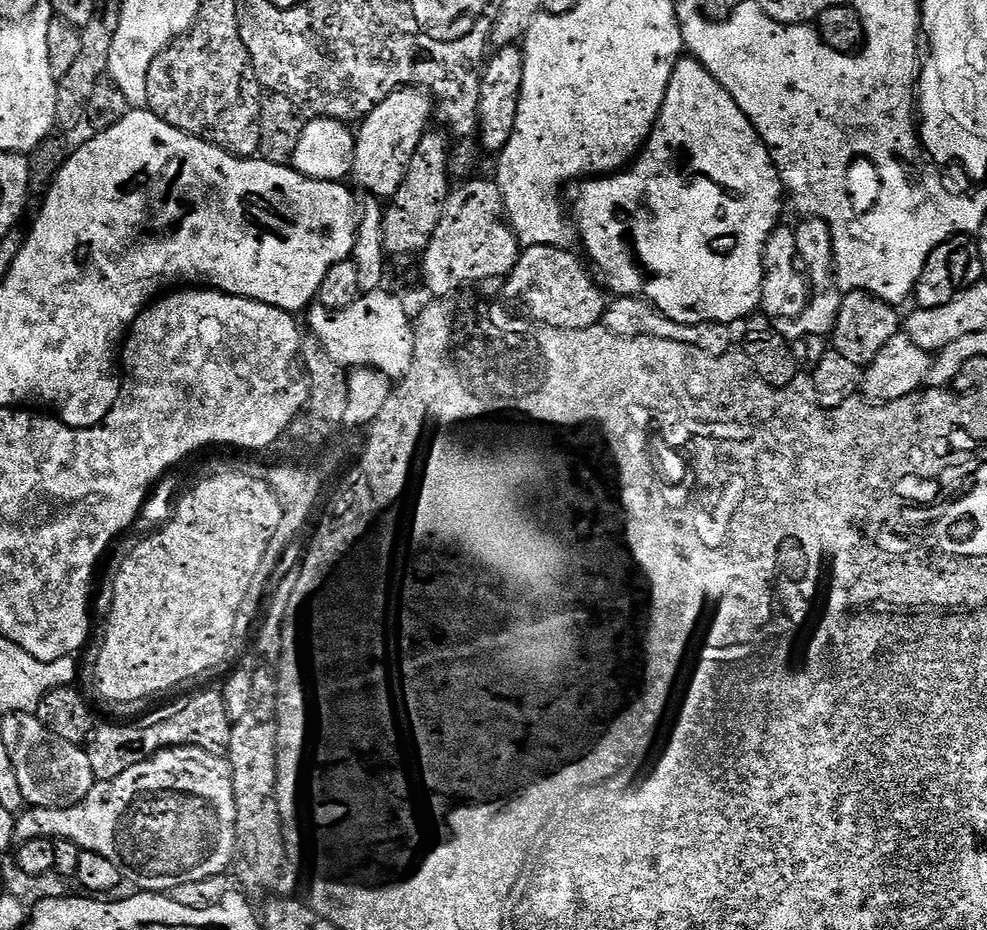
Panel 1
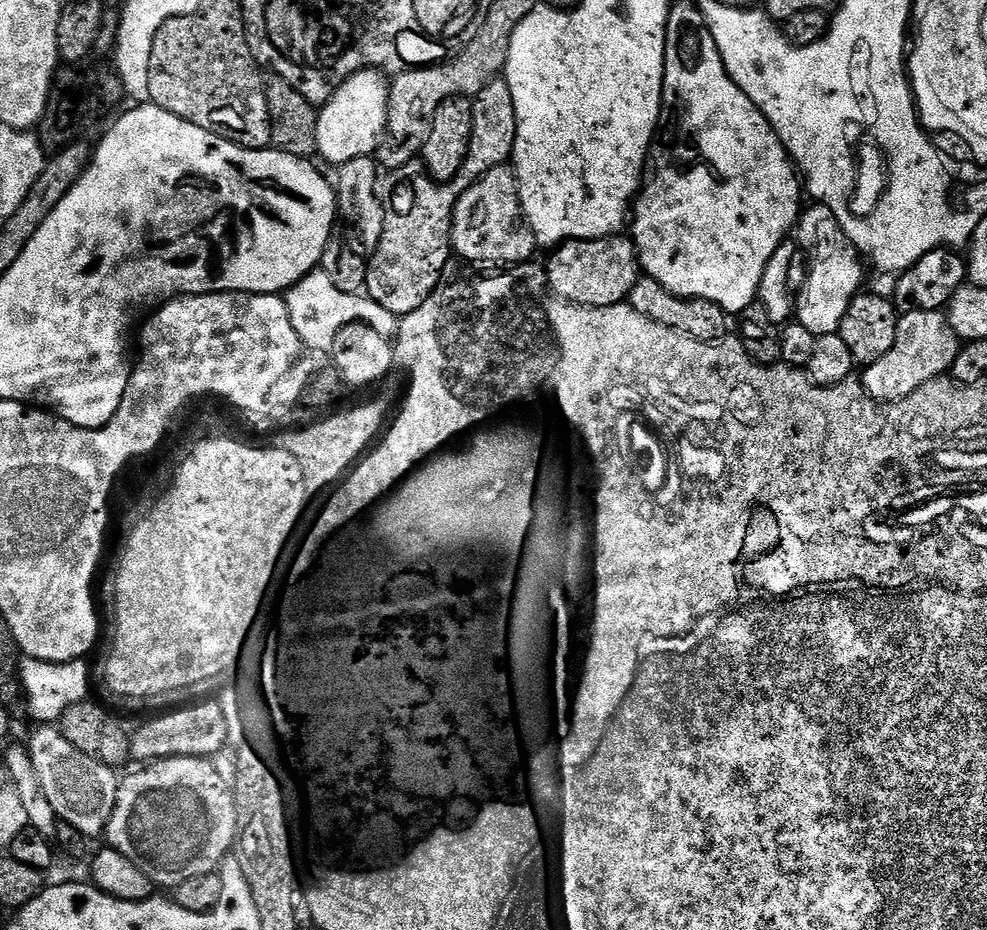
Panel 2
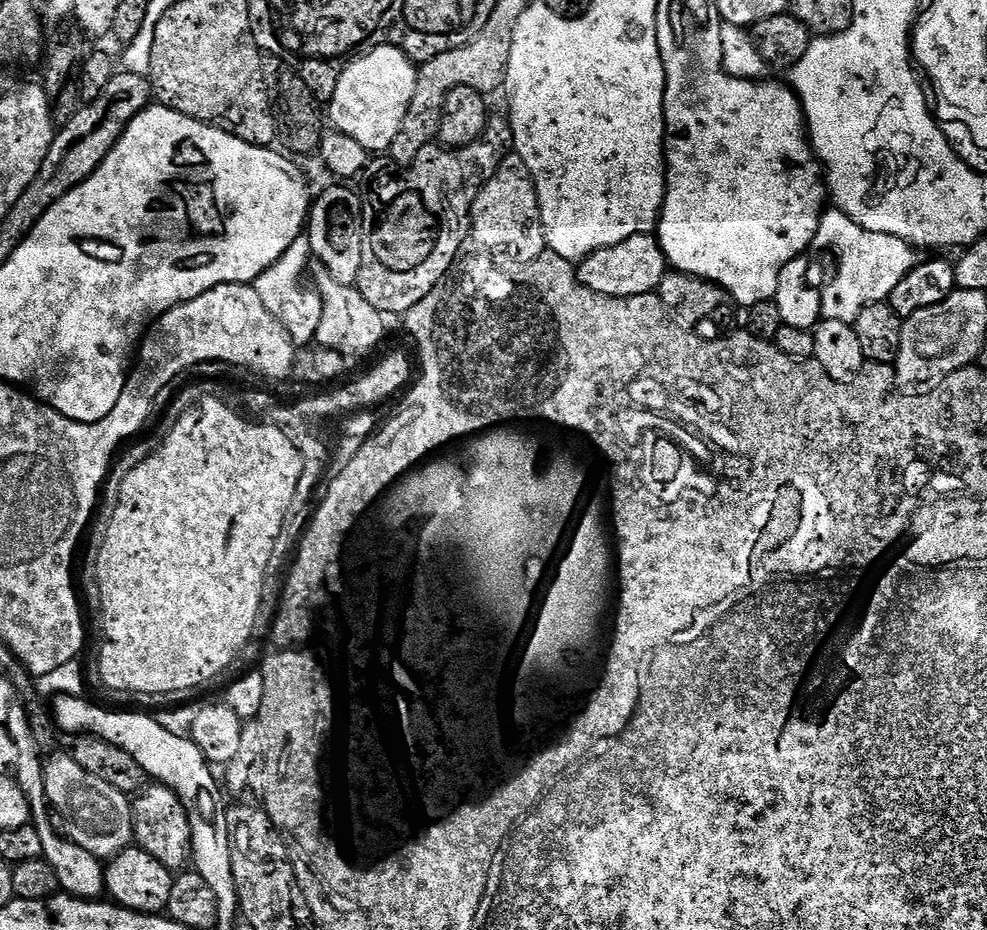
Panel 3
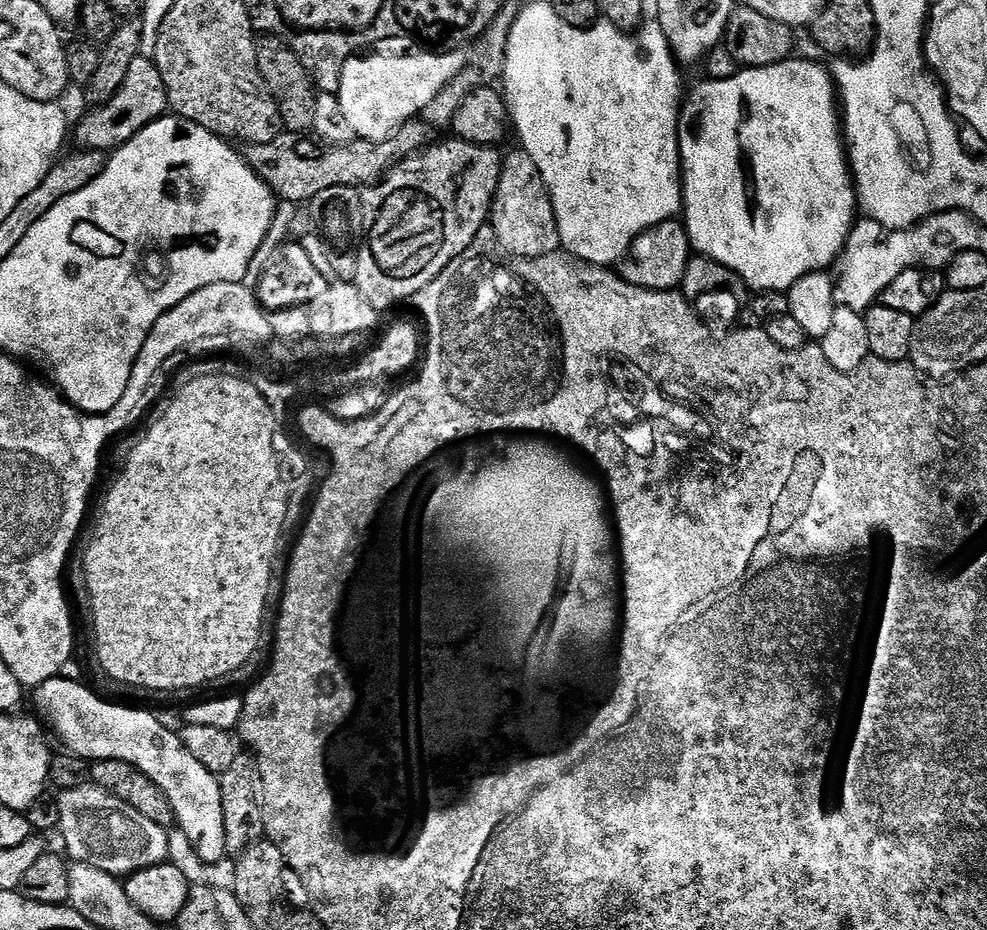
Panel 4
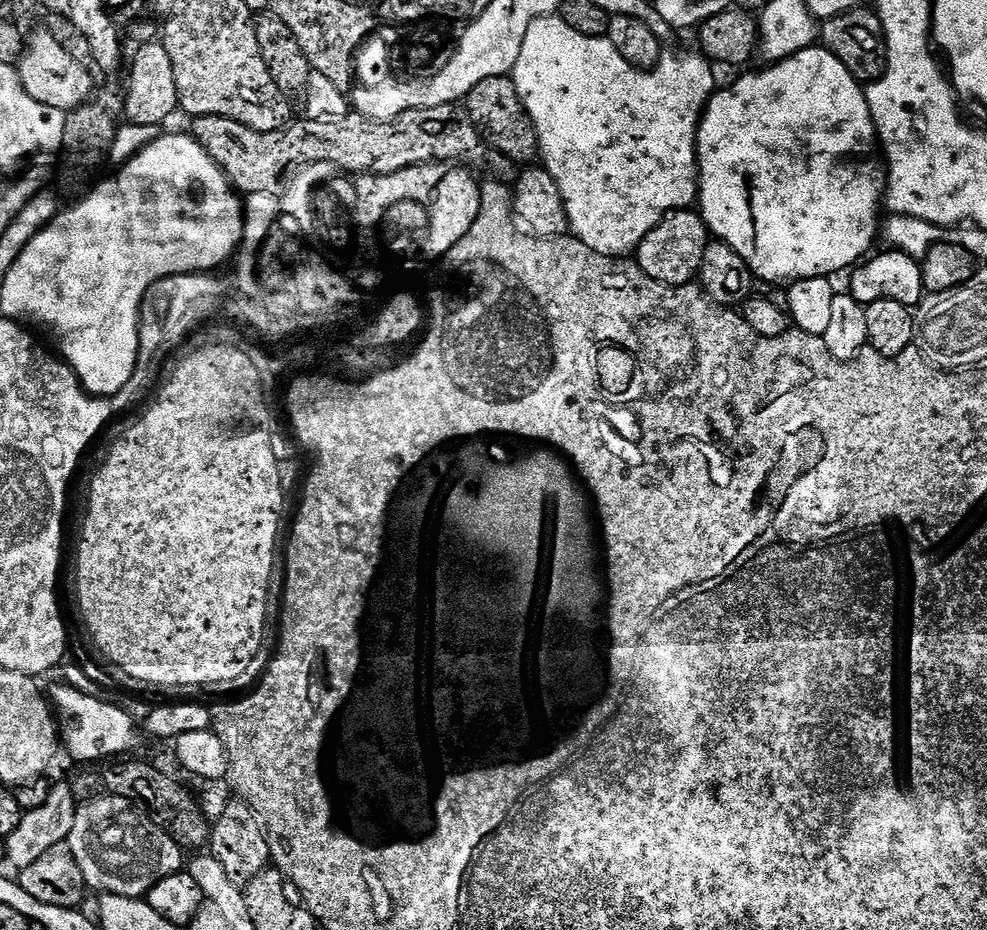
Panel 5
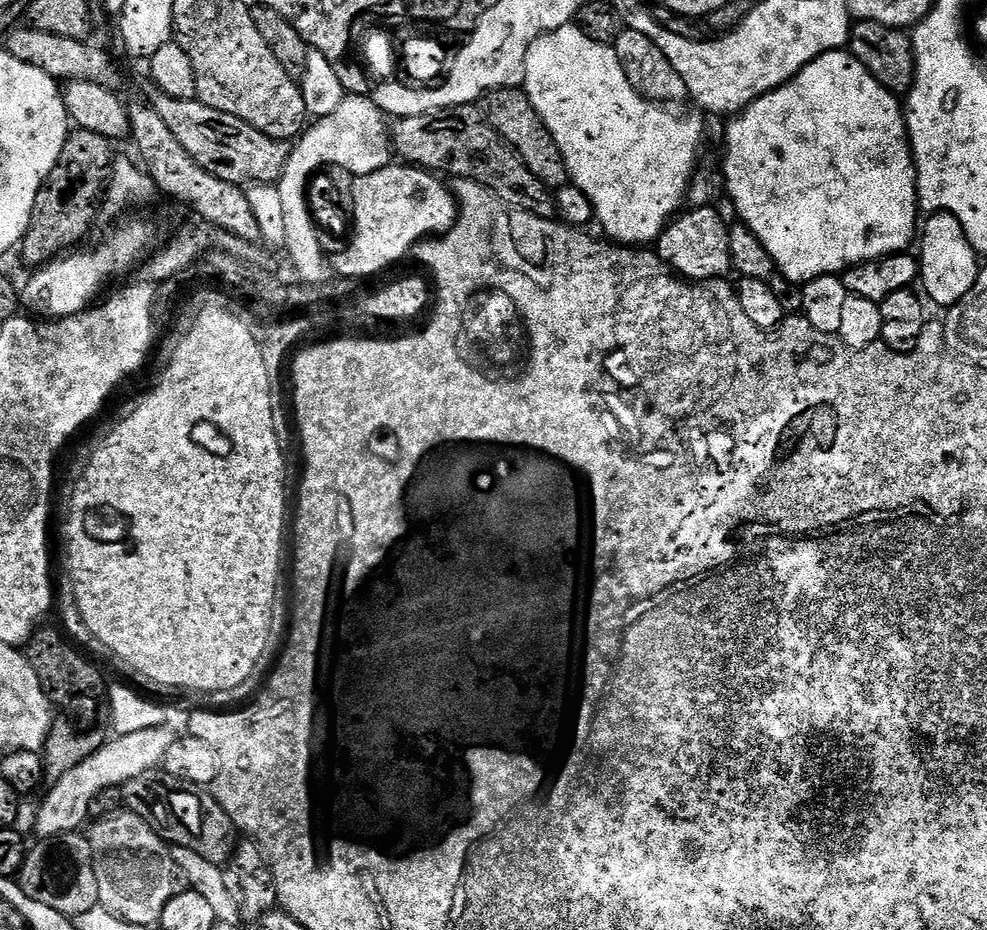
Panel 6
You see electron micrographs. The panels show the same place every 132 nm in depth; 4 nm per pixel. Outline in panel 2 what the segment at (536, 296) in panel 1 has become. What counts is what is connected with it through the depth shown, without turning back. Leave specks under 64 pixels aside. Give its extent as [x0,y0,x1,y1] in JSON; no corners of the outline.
[546,234,642,308]

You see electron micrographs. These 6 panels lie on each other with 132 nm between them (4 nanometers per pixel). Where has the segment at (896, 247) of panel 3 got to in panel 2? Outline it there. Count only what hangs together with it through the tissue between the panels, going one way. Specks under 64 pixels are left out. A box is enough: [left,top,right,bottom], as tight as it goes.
[796,203,865,337]

